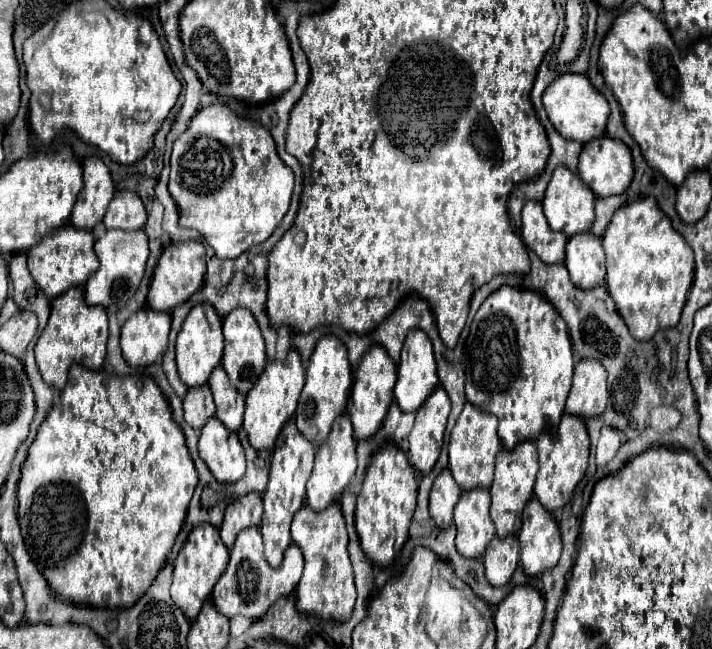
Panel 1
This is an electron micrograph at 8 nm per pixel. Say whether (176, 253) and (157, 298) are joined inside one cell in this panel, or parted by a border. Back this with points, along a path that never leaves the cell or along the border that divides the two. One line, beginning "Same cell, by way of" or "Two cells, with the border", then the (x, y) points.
Same cell, by way of (169, 250), (161, 284)

